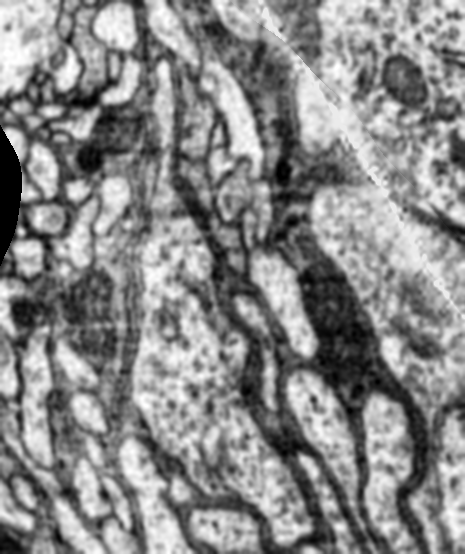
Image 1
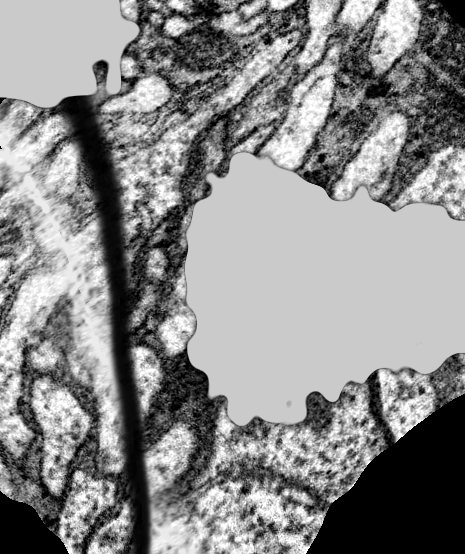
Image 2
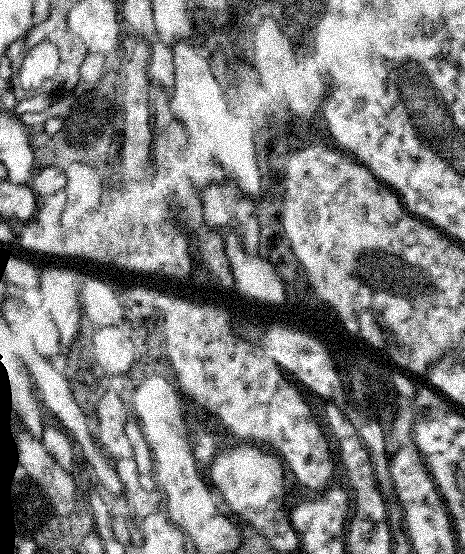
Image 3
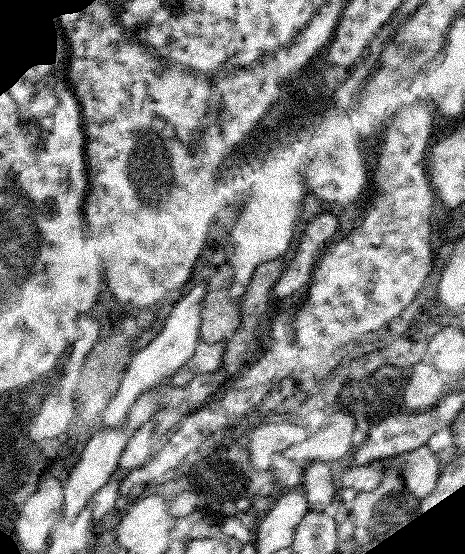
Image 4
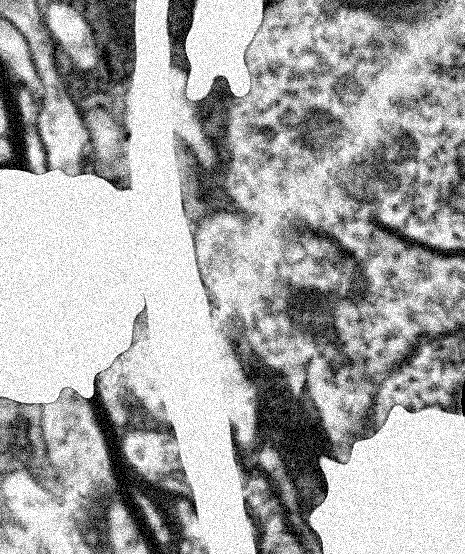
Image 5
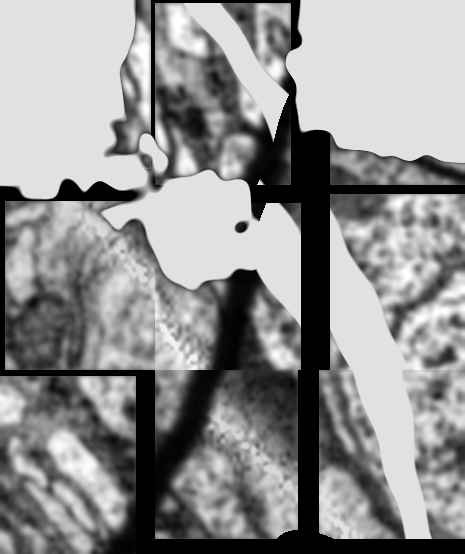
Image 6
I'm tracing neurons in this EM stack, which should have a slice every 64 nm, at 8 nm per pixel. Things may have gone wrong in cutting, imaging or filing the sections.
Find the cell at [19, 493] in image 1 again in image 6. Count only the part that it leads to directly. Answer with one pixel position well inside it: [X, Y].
[3, 541]

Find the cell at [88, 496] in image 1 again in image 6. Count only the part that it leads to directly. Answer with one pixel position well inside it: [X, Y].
[24, 461]

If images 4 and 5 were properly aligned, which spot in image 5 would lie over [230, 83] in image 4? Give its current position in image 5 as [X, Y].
[370, 388]

